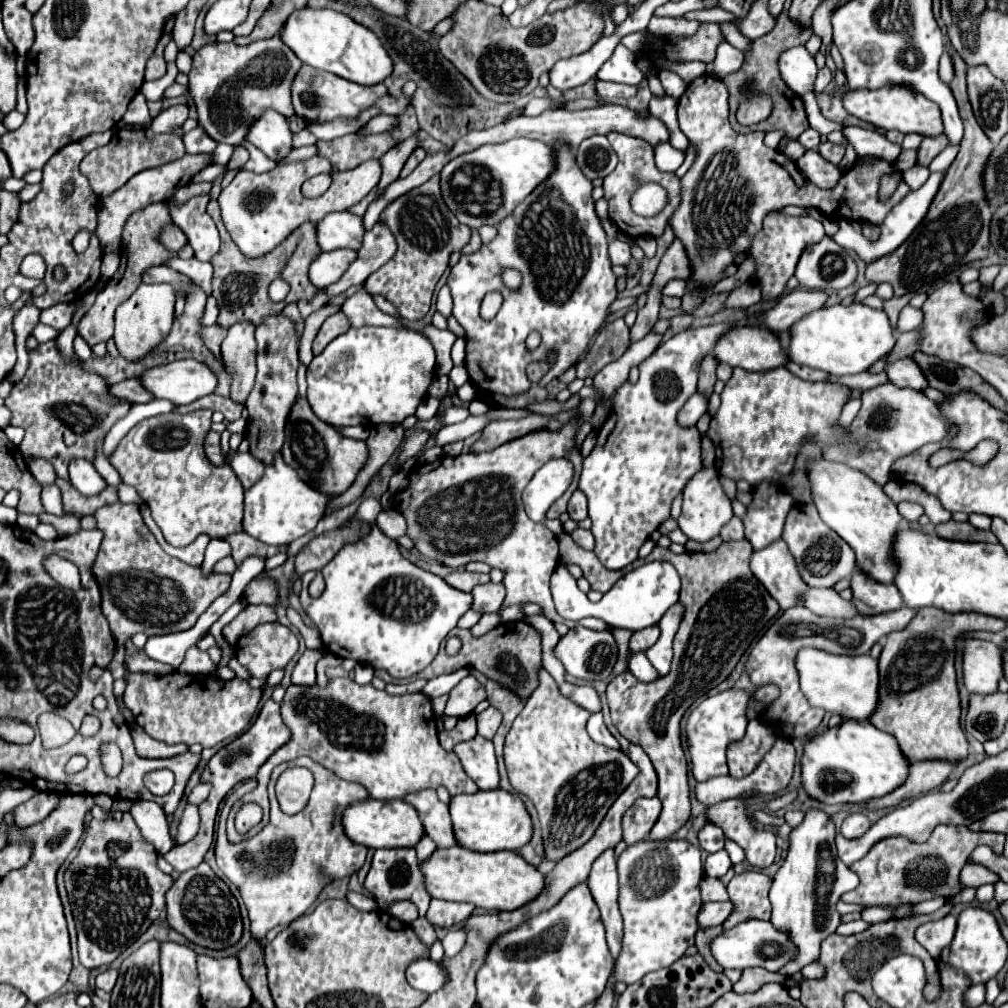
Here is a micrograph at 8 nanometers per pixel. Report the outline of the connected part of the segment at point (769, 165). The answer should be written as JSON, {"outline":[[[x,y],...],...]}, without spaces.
{"outline":[[[701,75],[689,85],[685,95],[681,95],[677,107],[679,129],[695,145],[697,153],[693,165],[681,177],[681,205],[671,215],[675,237],[683,241],[691,259],[691,285],[701,283],[713,287],[723,269],[733,263],[735,255],[749,251],[751,235],[761,229],[761,223],[769,211],[787,205],[799,205],[815,207],[831,219],[869,221],[873,225],[881,225],[891,207],[909,193],[907,183],[901,181],[887,201],[879,201],[881,177],[897,171],[897,167],[885,159],[859,159],[849,171],[843,173],[843,179],[839,179],[839,183],[827,191],[807,183],[791,159],[763,143],[765,131],[741,135],[731,129],[727,119],[727,97],[727,87],[723,87],[721,79]]]}

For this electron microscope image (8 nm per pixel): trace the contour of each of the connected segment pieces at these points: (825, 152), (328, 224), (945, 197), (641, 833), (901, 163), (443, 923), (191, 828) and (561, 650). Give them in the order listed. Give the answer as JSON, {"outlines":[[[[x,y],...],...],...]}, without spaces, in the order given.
{"outlines":[[[[823,141],[823,143],[819,143],[819,153],[821,153],[821,157],[827,159],[829,163],[839,165],[839,161],[841,161],[843,155],[845,155],[845,145],[835,145],[835,143],[831,143],[831,141]]],[[[343,211],[343,213],[331,213],[325,215],[317,223],[317,243],[321,251],[333,251],[333,249],[355,249],[363,241],[363,219]]],[[[945,39],[945,49],[951,55],[955,77],[951,79],[949,87],[955,95],[959,115],[965,125],[965,135],[961,141],[961,149],[951,163],[951,167],[945,173],[945,179],[941,183],[941,189],[921,225],[911,233],[911,237],[897,247],[891,255],[885,255],[883,259],[875,259],[875,263],[867,265],[865,277],[869,283],[889,283],[895,289],[895,295],[905,295],[911,291],[921,289],[923,285],[931,285],[939,281],[941,277],[949,275],[955,267],[965,267],[971,261],[985,259],[989,255],[989,223],[991,223],[991,207],[987,199],[983,199],[983,167],[987,165],[987,155],[993,151],[993,143],[987,139],[979,123],[975,121],[975,115],[971,111],[969,99],[967,99],[967,65],[957,55],[957,51],[951,47],[949,39]]],[[[657,797],[637,799],[635,805],[623,817],[623,839],[625,839],[625,843],[633,845],[641,839],[647,839],[659,813],[661,813],[661,801]]],[[[901,151],[901,155],[899,155],[897,161],[895,161],[895,165],[897,165],[901,171],[911,169],[915,163],[917,163],[917,151]]],[[[431,899],[427,921],[435,927],[449,929],[469,919],[473,909],[475,909],[473,903],[451,903],[451,901],[441,901],[441,899]]],[[[187,805],[177,827],[177,837],[173,839],[175,845],[183,845],[191,841],[197,835],[197,831],[199,831],[199,809],[195,805]]],[[[577,625],[571,629],[565,637],[561,637],[559,645],[555,647],[555,655],[561,659],[565,665],[565,671],[573,677],[595,681],[595,679],[605,679],[611,675],[613,665],[615,665],[615,639],[609,631],[593,631],[587,627]]]]}

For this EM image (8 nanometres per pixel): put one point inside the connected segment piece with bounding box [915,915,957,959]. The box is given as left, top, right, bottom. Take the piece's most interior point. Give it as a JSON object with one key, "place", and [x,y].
{"place":[936,935]}

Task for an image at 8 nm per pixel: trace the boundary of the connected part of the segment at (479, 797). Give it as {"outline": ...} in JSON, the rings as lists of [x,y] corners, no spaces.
{"outline":[[[503,789],[495,791],[477,791],[473,795],[455,795],[449,801],[451,825],[457,845],[467,847],[471,851],[491,853],[491,851],[517,851],[531,841],[531,817],[521,803],[521,799]]]}

